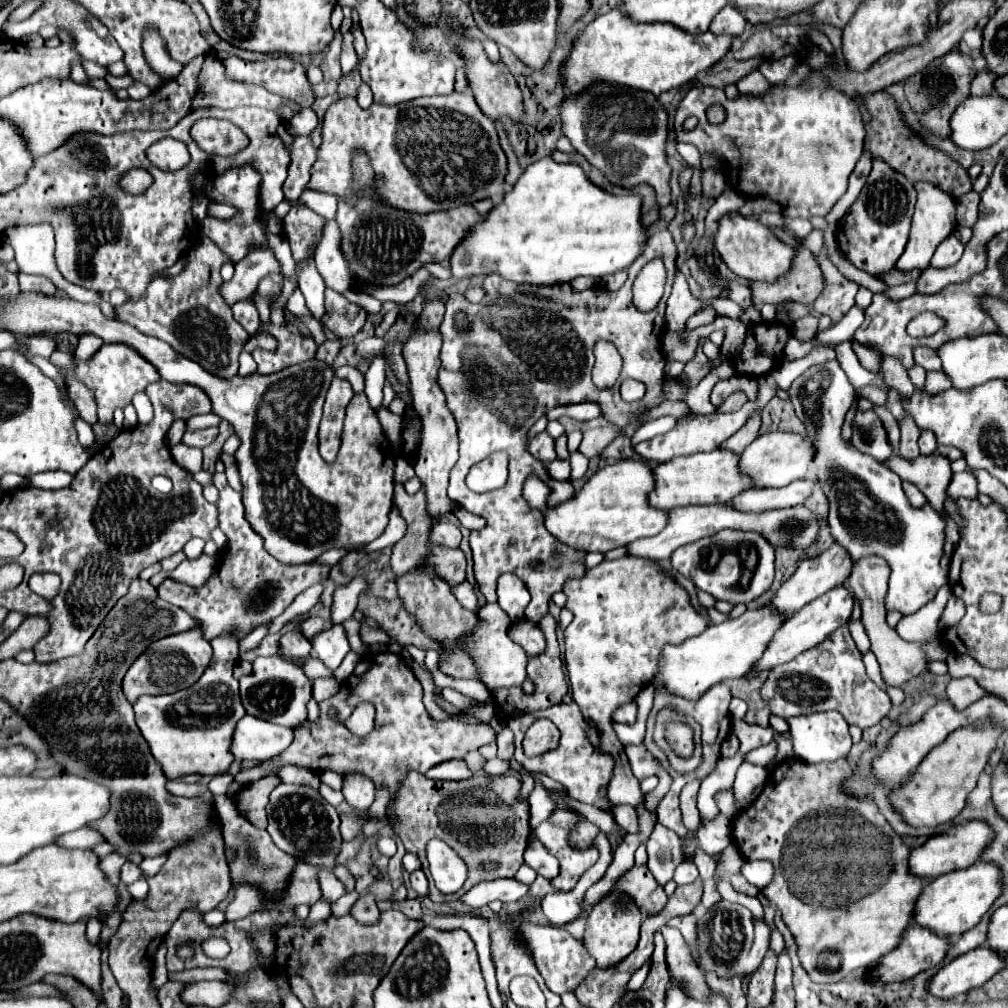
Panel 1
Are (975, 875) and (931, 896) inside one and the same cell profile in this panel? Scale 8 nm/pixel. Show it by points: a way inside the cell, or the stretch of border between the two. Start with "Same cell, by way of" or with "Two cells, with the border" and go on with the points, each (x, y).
Same cell, by way of (954, 888)

